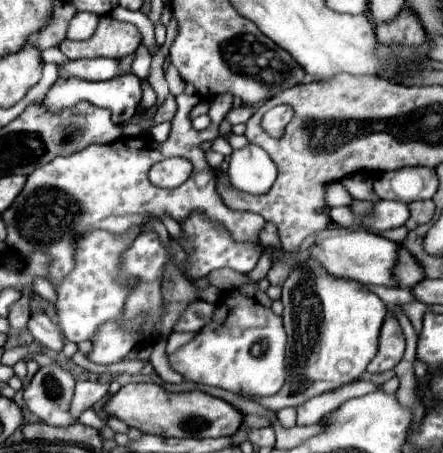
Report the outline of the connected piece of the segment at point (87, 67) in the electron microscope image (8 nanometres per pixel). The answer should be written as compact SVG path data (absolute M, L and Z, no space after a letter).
M91 58L91 60L71 60L59 66L61 76L77 76L85 80L111 80L121 76L119 60L113 58Z

